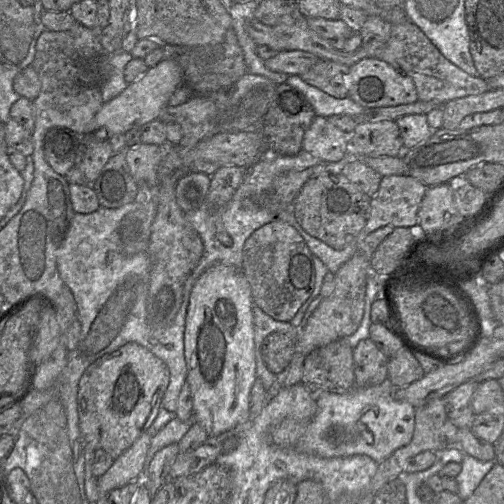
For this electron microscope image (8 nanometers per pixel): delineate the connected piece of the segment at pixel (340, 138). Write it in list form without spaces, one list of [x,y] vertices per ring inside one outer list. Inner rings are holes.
[[[316,116],[303,139],[303,151],[326,163],[343,163],[349,156],[349,135],[327,117]]]

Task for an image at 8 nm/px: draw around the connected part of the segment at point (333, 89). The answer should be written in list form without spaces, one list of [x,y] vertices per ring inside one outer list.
[[[319,60],[299,75],[306,83],[338,98],[349,96],[350,67],[330,60]]]

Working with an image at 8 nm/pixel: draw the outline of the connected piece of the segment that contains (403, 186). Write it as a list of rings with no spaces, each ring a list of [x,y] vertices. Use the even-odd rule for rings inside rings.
[[[409,175],[384,176],[376,194],[371,198],[367,222],[360,232],[366,237],[376,229],[391,225],[418,225],[418,210],[427,186]]]

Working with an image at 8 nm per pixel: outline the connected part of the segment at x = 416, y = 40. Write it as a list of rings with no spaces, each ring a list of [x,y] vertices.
[[[410,20],[391,26],[389,40],[381,48],[379,59],[414,81],[418,100],[445,104],[451,100],[479,95],[490,90],[487,81],[471,76],[446,59],[425,33]]]

